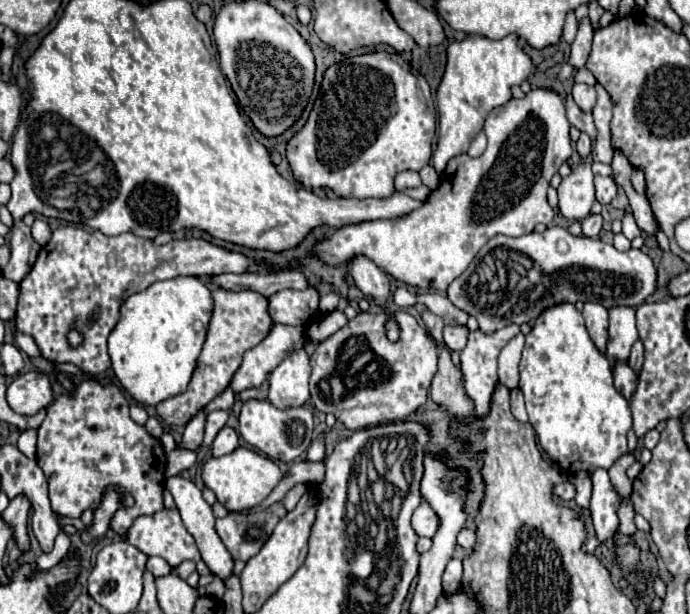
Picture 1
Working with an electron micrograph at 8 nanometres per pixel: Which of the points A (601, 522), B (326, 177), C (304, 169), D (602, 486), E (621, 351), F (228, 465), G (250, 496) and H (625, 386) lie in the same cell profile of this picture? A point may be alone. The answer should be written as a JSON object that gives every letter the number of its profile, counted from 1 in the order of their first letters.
{"A":1,"B":2,"C":2,"D":1,"E":3,"F":4,"G":4,"H":5}

